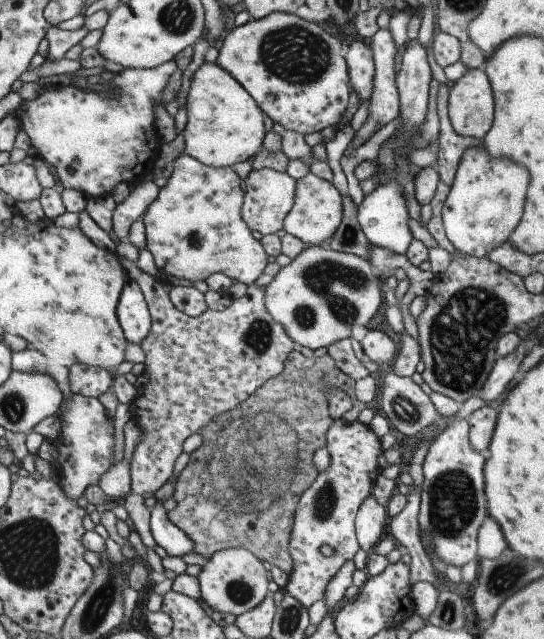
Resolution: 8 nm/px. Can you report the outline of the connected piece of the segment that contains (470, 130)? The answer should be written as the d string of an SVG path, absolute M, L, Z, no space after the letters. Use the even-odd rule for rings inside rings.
M483 67L469 70L450 87L448 117L464 137L483 139L494 121L494 94Z

